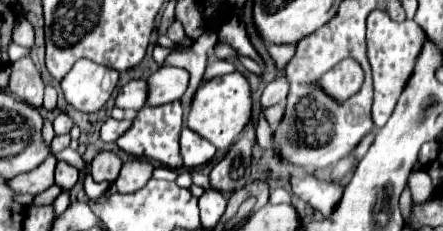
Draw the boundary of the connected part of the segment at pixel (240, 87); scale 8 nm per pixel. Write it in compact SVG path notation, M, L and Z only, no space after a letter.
M232 72L208 82L202 82L188 114L188 128L204 136L218 150L228 150L232 142L240 136L252 116L252 90L240 72Z

